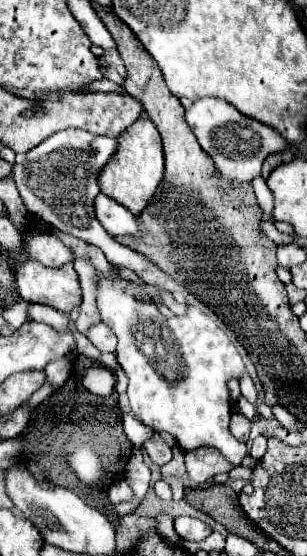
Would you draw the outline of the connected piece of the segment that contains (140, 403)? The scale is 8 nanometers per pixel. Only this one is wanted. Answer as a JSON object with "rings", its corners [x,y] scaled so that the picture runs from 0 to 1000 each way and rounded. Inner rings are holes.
{"rings":[[[365,484],[371,502],[397,505],[378,509],[365,502],[345,502],[332,491],[326,498],[326,516],[319,516],[319,559],[332,567],[332,577],[371,595],[384,606],[384,628],[378,642],[391,660],[417,674],[417,718],[423,718],[423,736],[436,746],[495,775],[508,779],[541,779],[554,782],[599,811],[638,811],[651,804],[691,804],[710,808],[749,833],[782,836],[801,822],[801,800],[769,793],[749,775],[749,750],[756,750],[756,721],[749,721],[749,703],[743,703],[743,685],[749,682],[788,682],[801,671],[795,649],[769,624],[749,617],[736,599],[645,552],[619,549],[599,567],[586,570],[534,570],[502,541],[456,541],[430,531],[410,527],[410,509],[378,484]]]}

